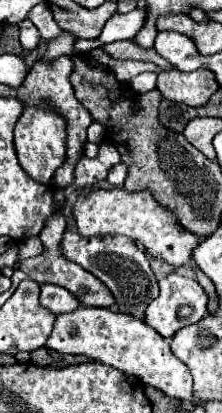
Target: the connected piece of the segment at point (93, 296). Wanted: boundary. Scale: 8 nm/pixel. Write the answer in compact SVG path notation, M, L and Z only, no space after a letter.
M62 212L54 214L48 222L48 226L44 228L44 232L40 234L40 240L44 244L44 252L40 256L34 256L30 260L24 260L20 262L20 270L26 272L32 280L36 280L38 284L44 284L44 282L50 282L50 284L56 284L56 286L62 286L66 290L70 290L82 304L86 306L102 306L102 308L110 308L114 304L114 296L110 294L110 290L96 278L92 276L90 272L86 272L82 266L70 262L70 260L64 260L62 252L60 252L60 240L62 240L62 234L66 230L66 218Z

